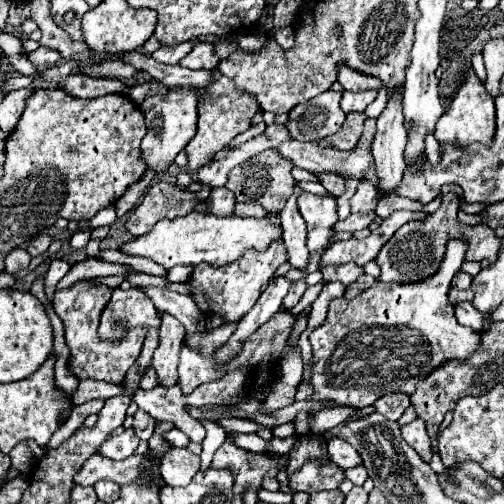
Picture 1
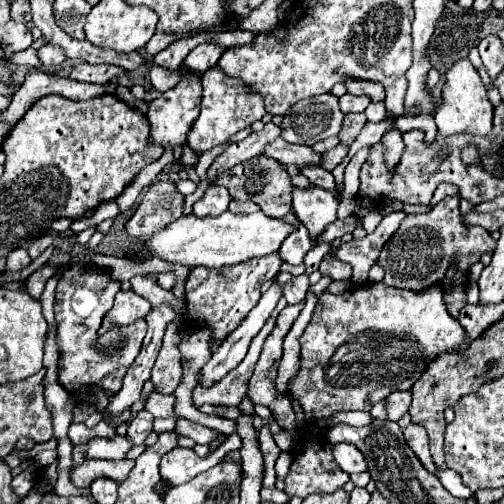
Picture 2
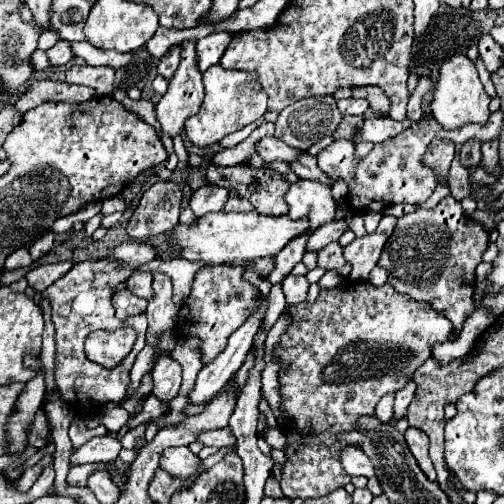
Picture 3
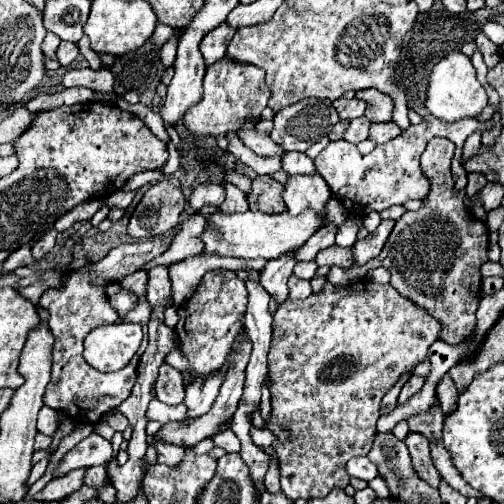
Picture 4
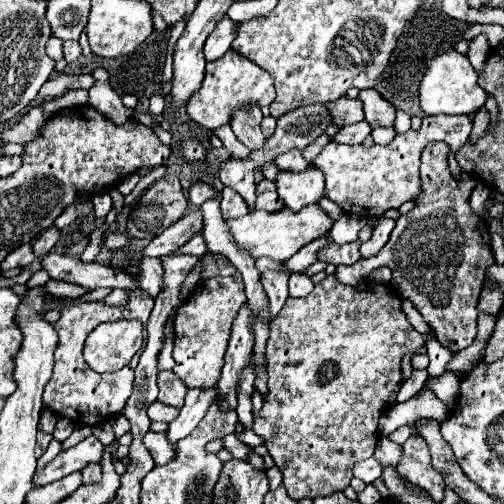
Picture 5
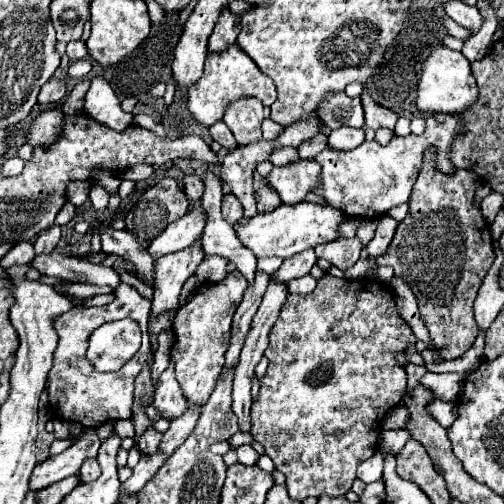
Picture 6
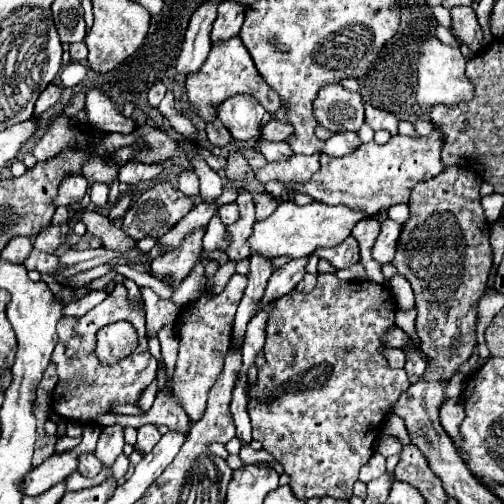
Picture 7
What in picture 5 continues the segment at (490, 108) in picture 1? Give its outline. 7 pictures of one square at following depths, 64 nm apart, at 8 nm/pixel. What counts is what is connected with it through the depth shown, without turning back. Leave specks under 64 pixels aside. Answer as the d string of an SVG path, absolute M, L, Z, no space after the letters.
M448 50L438 54L426 76L420 82L420 108L426 114L448 114L448 116L458 116L458 114L474 114L480 110L486 102L486 92L478 86L478 74L470 66L468 58L456 50Z

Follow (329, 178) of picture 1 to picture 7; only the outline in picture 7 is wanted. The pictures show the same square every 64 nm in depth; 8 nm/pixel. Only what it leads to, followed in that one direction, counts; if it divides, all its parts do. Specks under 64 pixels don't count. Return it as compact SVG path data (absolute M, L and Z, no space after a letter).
M264 142L262 154L268 162L280 162L280 160L286 160L288 156L292 156L294 152L286 142Z

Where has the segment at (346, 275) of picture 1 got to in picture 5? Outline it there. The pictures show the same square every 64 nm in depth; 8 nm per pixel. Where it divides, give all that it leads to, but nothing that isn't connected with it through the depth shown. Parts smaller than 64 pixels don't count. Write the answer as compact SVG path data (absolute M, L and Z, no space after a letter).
M356 240L352 244L344 244L344 246L330 244L330 246L326 246L326 248L322 248L318 252L318 260L328 262L328 264L334 264L334 266L338 266L338 264L350 266L350 264L354 264L354 262L360 260L358 248L360 248L360 240Z

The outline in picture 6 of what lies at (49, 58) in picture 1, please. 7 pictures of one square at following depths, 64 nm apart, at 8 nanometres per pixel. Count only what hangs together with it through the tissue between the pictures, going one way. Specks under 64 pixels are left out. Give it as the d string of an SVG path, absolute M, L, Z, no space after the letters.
M68 42L66 46L66 56L70 58L70 62L74 60L84 60L88 58L88 52L86 52L86 46L82 42Z

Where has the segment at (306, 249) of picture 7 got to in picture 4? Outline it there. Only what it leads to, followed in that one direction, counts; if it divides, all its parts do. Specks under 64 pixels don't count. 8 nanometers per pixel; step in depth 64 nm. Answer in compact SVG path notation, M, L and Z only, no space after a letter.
M248 210L244 214L216 212L216 214L210 214L210 218L206 220L206 228L200 234L200 240L204 242L202 254L272 260L282 256L288 250L300 248L322 224L324 220L318 218L314 212L302 212L300 216L294 216L294 218L288 216L288 212L282 212L282 214L262 214L254 210Z

